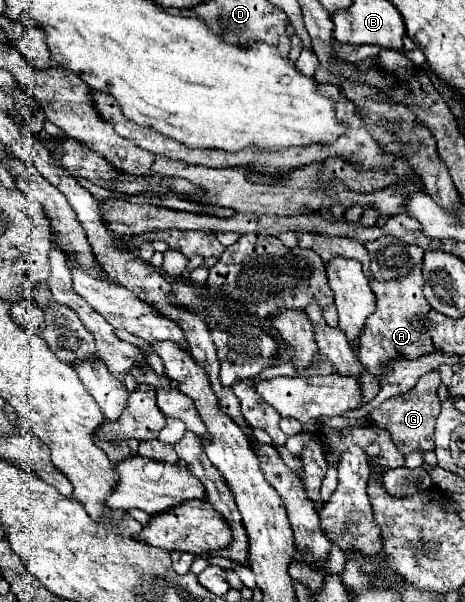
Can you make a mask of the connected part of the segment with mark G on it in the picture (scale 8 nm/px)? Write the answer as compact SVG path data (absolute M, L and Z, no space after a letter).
M433 370L425 376L419 378L419 382L415 384L413 390L409 390L407 394L395 396L385 400L379 408L375 408L369 418L375 422L377 428L389 430L393 442L399 446L399 450L403 454L409 454L413 450L431 450L435 448L433 444L433 430L435 430L435 418L439 416L441 410L441 400L437 396L437 386L441 383L441 377L438 370Z

